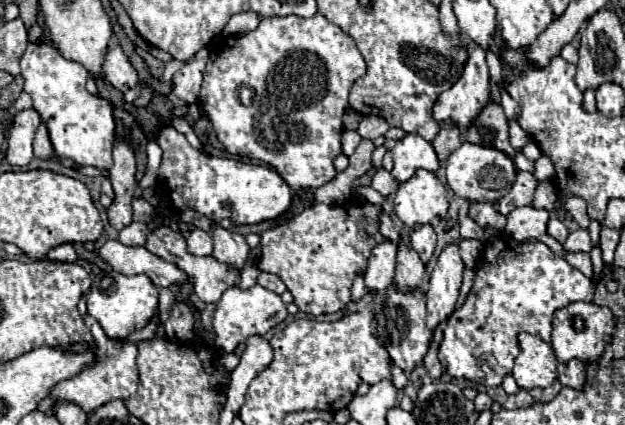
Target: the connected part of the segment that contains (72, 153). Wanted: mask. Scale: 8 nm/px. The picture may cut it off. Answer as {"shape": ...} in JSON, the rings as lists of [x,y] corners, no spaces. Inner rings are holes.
{"shape":[[[30,43],[22,61],[24,91],[32,97],[34,109],[48,129],[54,151],[70,157],[80,165],[94,165],[98,169],[112,167],[112,109],[110,101],[92,97],[86,91],[86,67],[64,59],[48,43]]]}

